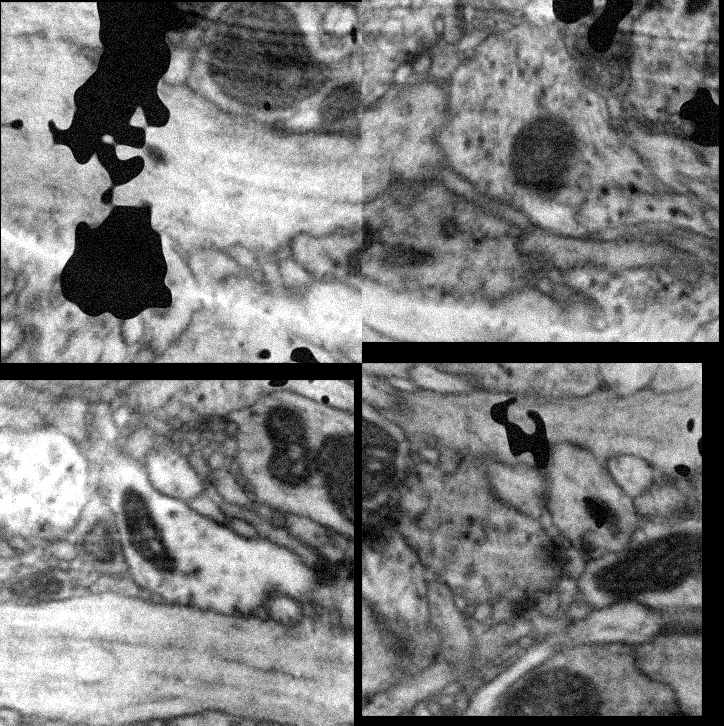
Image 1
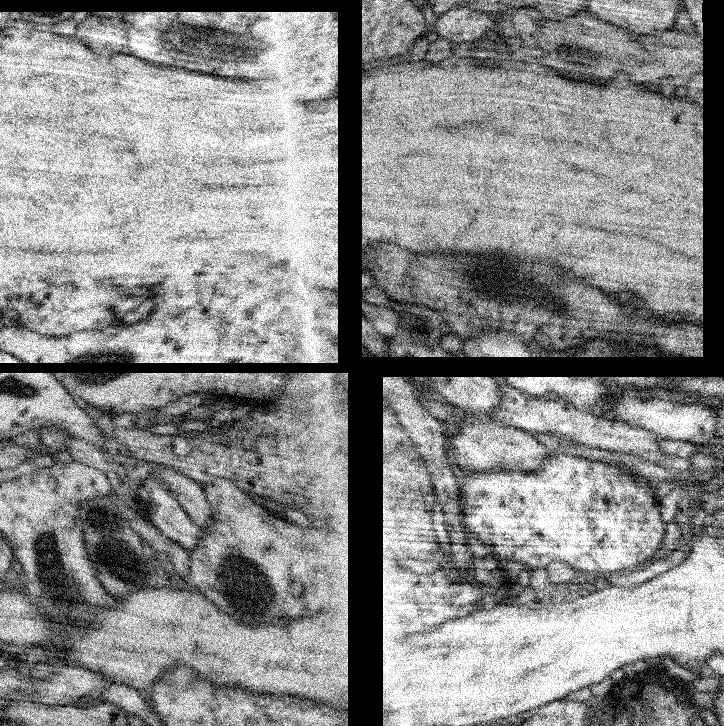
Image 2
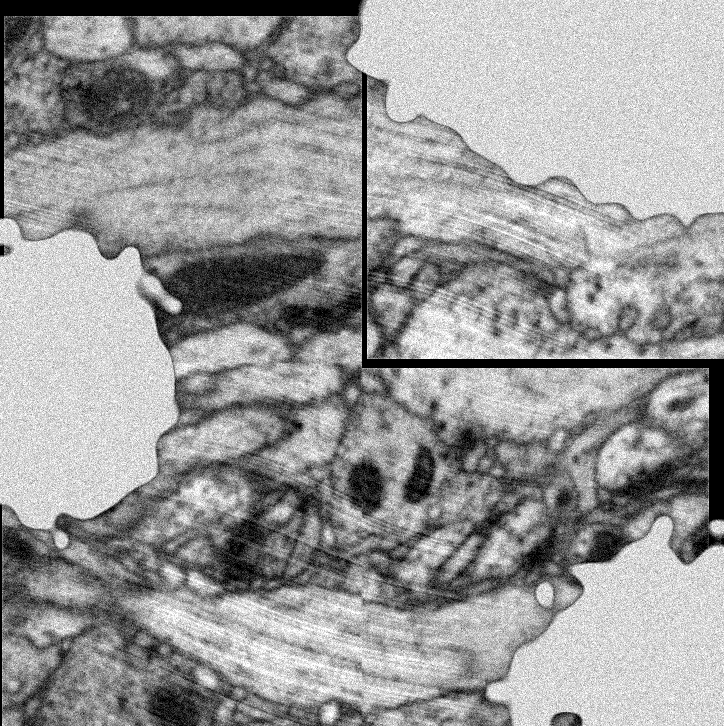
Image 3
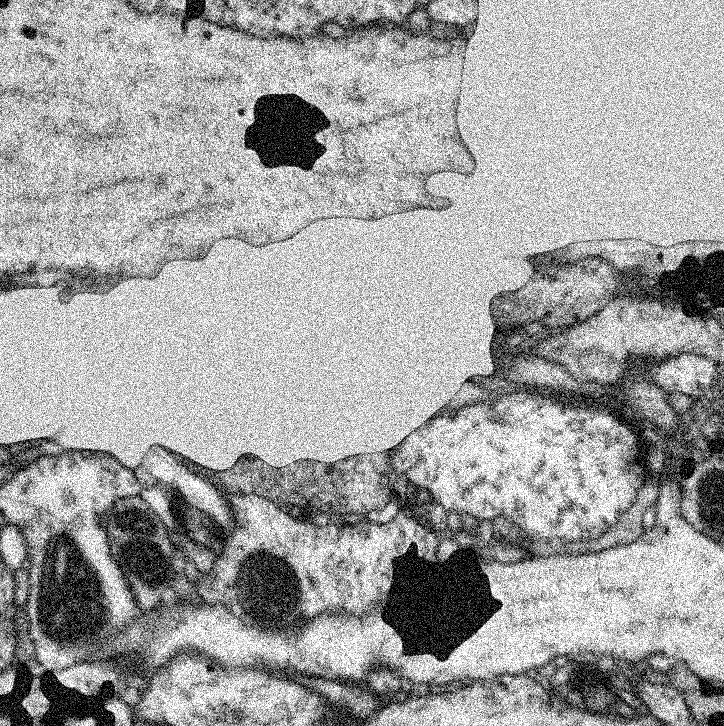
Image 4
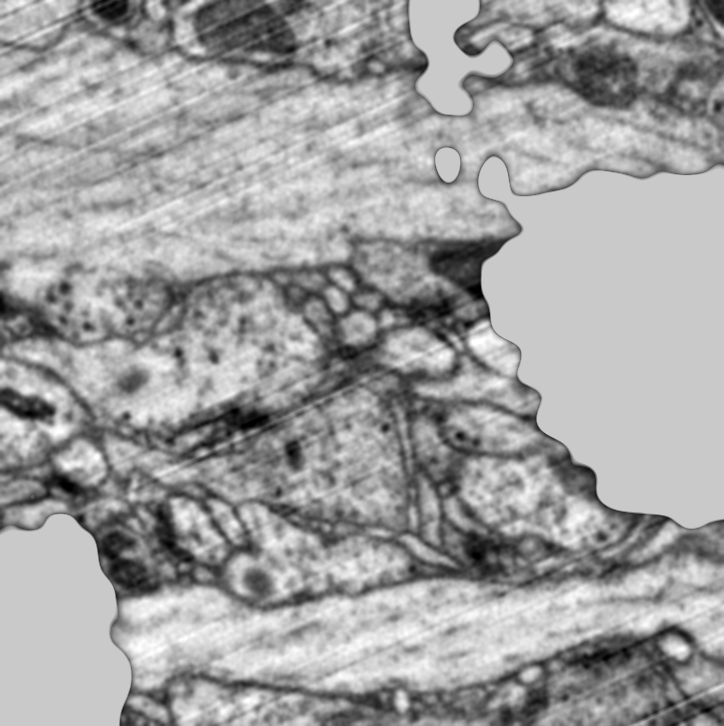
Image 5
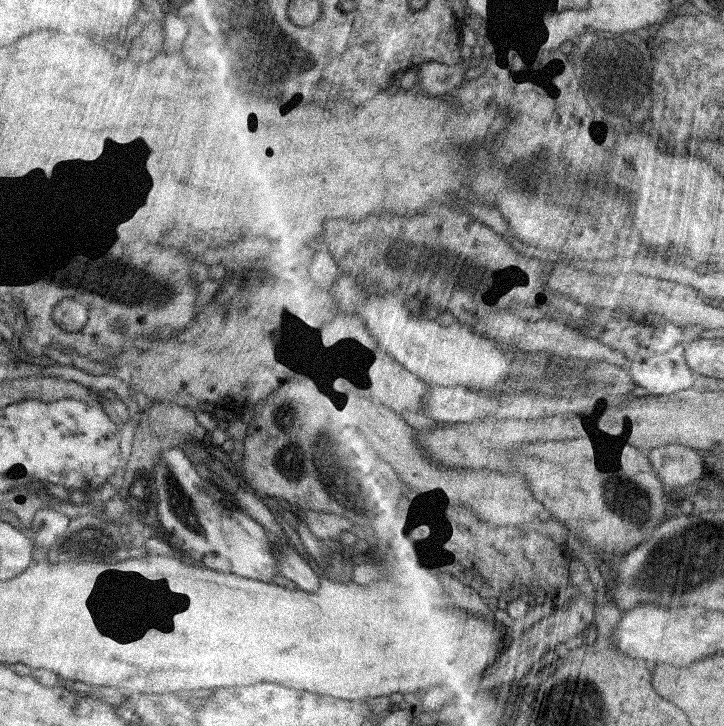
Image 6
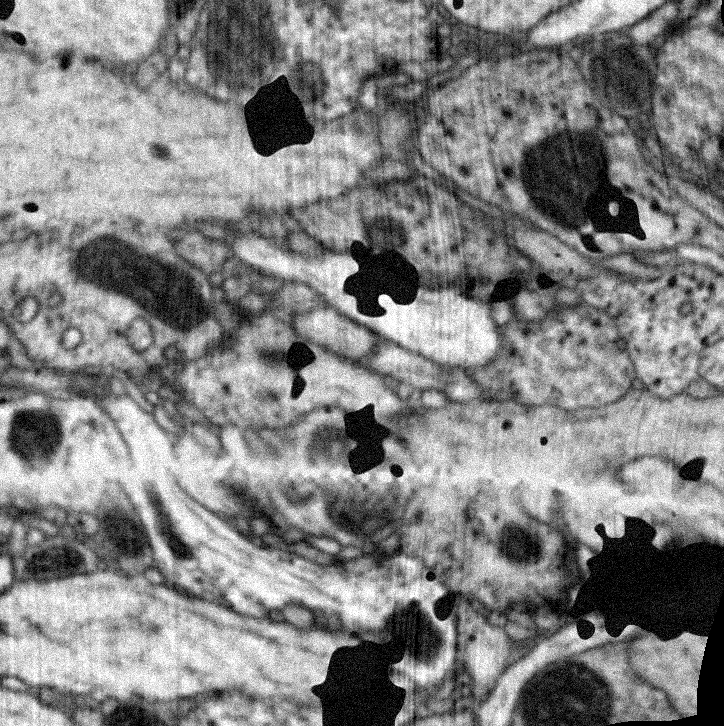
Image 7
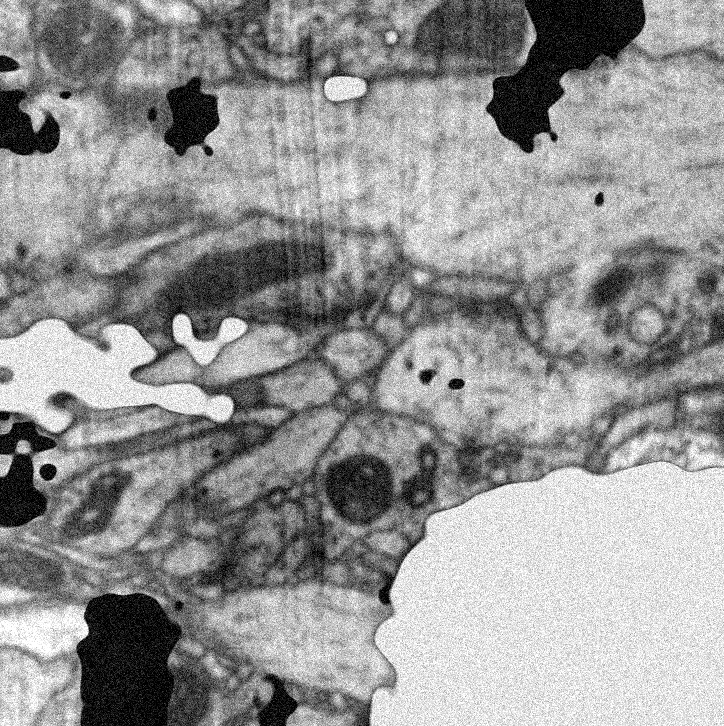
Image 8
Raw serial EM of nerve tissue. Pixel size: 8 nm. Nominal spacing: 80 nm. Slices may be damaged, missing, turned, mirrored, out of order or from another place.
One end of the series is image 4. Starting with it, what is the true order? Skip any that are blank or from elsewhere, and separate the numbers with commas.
4, 2, 5, 3, 8, 6, 1, 7

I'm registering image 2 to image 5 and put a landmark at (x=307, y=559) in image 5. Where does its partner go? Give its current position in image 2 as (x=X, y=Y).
(x=296, y=563)

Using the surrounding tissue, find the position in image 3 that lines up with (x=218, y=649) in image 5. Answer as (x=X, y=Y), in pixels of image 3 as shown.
(x=491, y=651)

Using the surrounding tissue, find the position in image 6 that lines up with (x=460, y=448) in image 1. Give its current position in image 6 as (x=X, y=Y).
(x=450, y=479)

